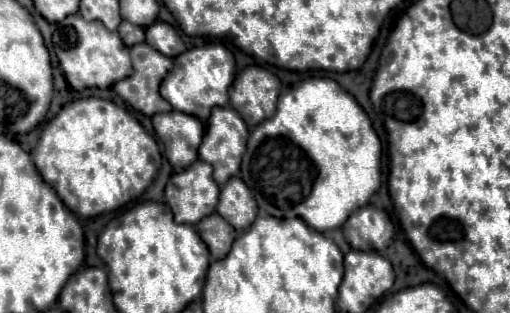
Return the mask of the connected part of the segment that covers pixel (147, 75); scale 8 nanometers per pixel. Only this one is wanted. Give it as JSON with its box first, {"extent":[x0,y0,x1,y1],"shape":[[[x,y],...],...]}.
{"extent":[114,42,172,116],"shape":[[[146,42],[132,46],[130,52],[136,60],[134,74],[114,84],[116,94],[134,110],[146,116],[172,110],[172,106],[164,98],[160,98],[158,92],[162,78],[172,68],[172,60],[148,46]]]}

